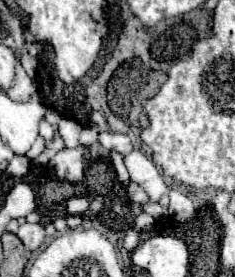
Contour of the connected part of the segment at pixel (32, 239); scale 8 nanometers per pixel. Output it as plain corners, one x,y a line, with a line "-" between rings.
24,223
16,235
28,251
36,251
44,243
44,227
40,223

